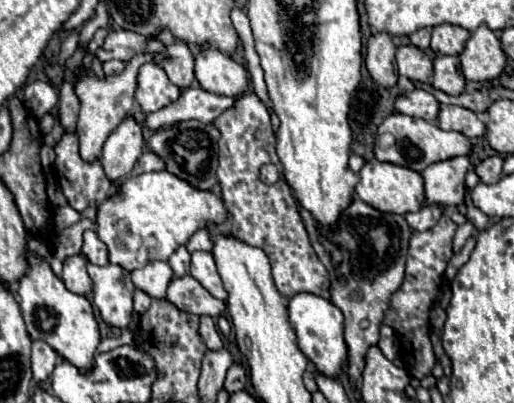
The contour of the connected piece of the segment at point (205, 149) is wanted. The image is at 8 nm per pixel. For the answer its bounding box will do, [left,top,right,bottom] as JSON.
[147,120,219,190]

